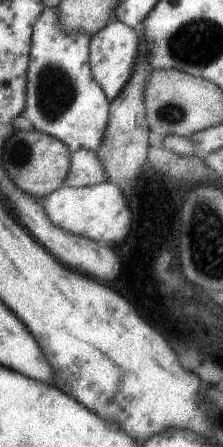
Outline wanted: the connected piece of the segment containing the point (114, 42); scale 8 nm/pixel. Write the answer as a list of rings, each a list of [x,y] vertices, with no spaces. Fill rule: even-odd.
[[[112,20],[105,29],[95,33],[90,39],[90,64],[95,79],[102,85],[106,96],[112,102],[126,87],[127,81],[131,80],[137,57],[139,57],[139,39],[141,34],[136,28],[131,28],[118,20]]]

